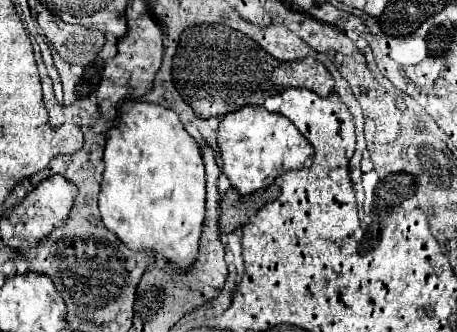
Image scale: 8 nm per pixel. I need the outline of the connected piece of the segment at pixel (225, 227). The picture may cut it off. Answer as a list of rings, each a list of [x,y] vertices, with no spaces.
[[[229,188],[227,194],[221,198],[219,230],[223,234],[235,232],[245,222],[249,222],[249,218],[253,218],[253,214],[257,214],[257,210],[261,210],[269,200],[271,200],[269,188],[259,190],[259,192],[251,194],[251,196],[241,196],[233,188]]]

